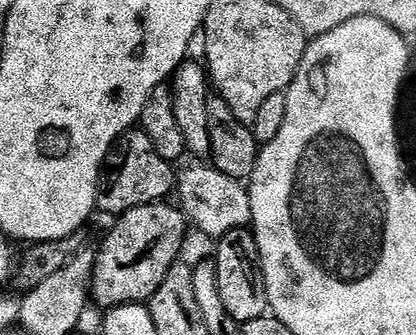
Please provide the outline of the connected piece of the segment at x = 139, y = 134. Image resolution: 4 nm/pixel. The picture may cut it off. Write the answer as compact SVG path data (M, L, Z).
M129 130L123 132L112 145L108 152L108 157L104 160L104 171L100 177L100 192L96 196L97 209L102 213L109 212L112 218L118 218L123 212L134 210L138 206L147 204L159 204L169 199L168 195L173 195L178 184L178 172L175 172L173 161L162 158L158 150L154 148L154 142L150 140L143 130Z

